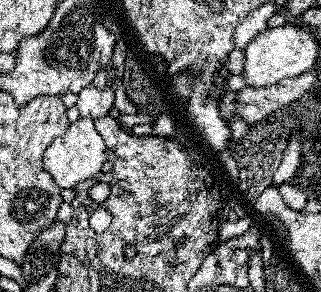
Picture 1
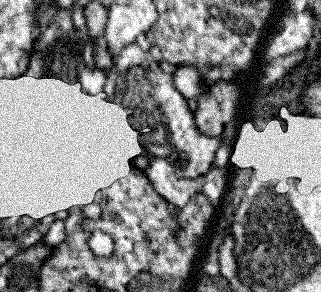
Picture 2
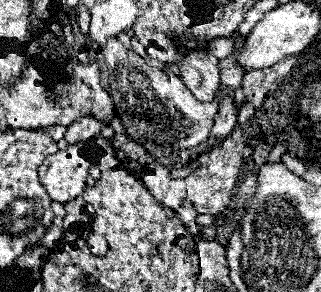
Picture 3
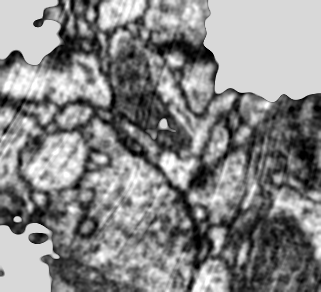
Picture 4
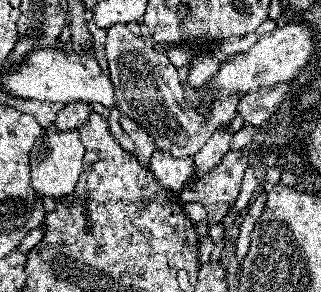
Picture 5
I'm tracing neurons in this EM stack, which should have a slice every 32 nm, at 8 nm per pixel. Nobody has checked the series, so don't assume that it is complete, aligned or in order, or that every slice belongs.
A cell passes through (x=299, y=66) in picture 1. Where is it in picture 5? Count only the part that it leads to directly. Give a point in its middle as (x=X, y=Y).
(x=277, y=58)

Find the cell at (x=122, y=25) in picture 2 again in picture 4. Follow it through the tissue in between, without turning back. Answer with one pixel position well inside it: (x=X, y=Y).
(x=127, y=1)

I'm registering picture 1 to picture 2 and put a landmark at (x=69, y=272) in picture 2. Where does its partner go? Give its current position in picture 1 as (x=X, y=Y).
(x=76, y=252)

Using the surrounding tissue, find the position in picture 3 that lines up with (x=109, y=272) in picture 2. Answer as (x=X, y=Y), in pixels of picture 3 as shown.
(x=103, y=272)

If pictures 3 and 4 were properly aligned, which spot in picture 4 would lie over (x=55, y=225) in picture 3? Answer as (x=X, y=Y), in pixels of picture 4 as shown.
(x=37, y=214)

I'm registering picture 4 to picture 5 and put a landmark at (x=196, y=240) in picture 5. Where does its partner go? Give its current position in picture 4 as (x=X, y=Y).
(x=194, y=241)

